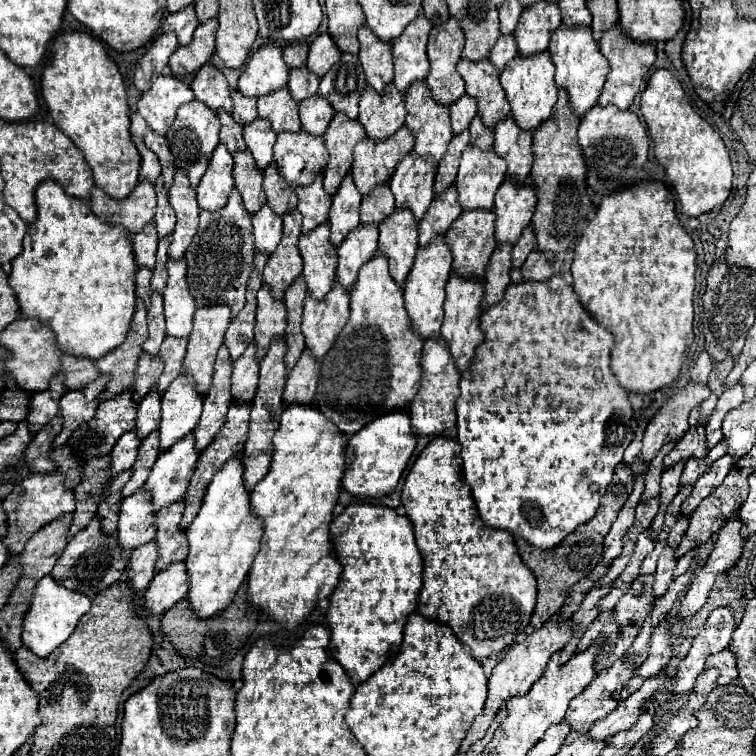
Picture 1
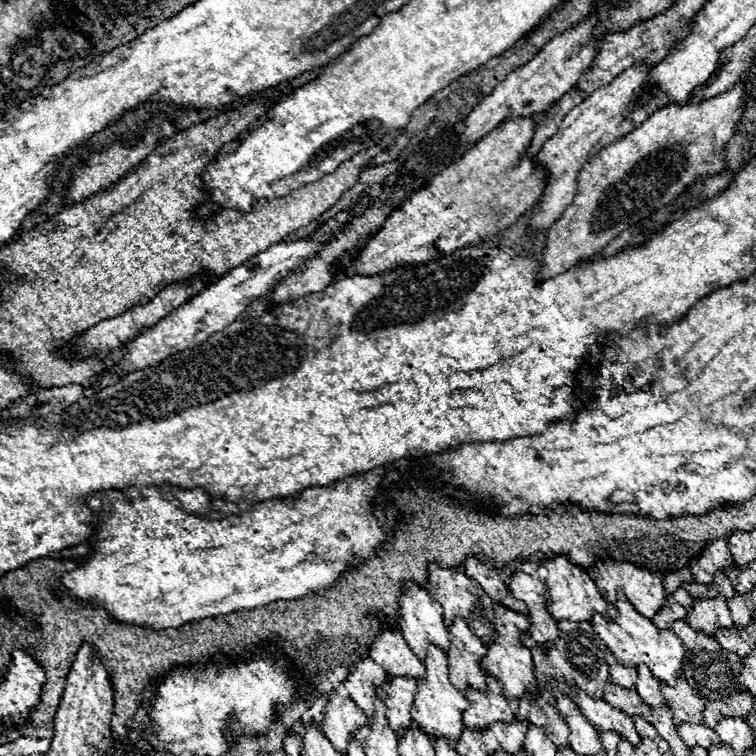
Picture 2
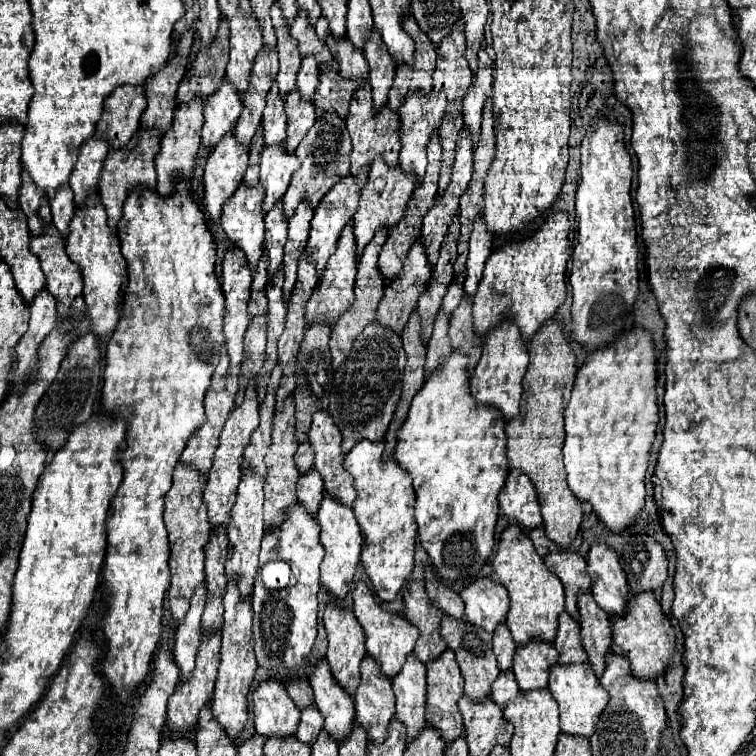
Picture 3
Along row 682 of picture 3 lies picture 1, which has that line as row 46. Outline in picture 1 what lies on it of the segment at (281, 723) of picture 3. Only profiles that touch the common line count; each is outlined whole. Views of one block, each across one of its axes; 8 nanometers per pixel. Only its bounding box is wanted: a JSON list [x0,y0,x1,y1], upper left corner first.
[238,44,290,98]

